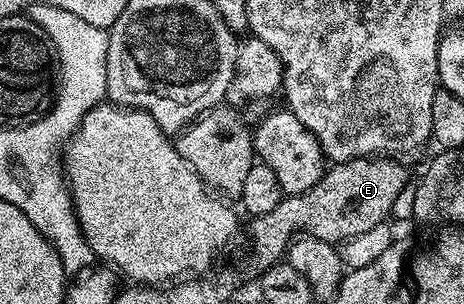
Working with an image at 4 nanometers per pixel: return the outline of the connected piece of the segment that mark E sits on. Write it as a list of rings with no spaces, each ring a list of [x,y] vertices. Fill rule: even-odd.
[[[371,157],[327,166],[312,189],[299,195],[286,195],[270,213],[253,216],[249,220],[250,239],[254,242],[250,259],[258,266],[257,270],[267,271],[279,262],[289,252],[296,233],[341,245],[383,223],[393,212],[396,197],[408,185],[406,171],[398,163],[401,162],[394,157]]]

